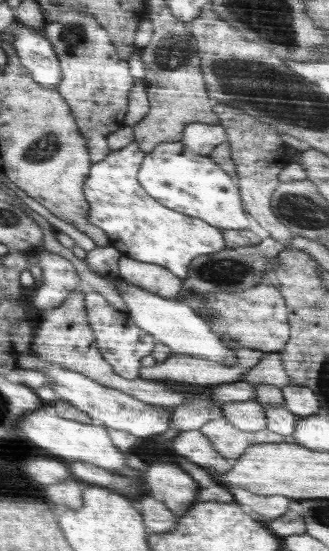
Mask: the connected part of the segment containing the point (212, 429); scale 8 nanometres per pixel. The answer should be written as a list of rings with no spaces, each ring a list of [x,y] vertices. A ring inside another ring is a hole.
[[[224,416],[209,420],[199,431],[211,442],[213,449],[228,461],[240,458],[248,448],[262,443],[282,443],[284,437],[269,428],[242,432]]]

